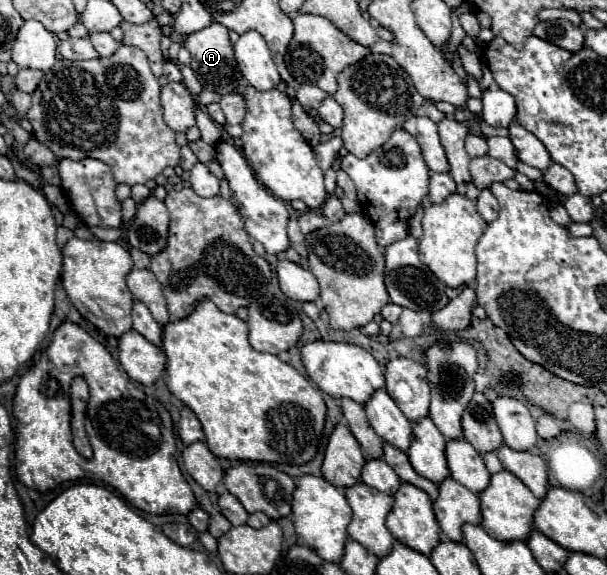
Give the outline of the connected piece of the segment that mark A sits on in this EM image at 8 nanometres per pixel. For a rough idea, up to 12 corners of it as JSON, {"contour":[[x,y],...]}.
{"contour":[[223,25],[191,33],[185,47],[203,89],[237,91],[229,31]]}

